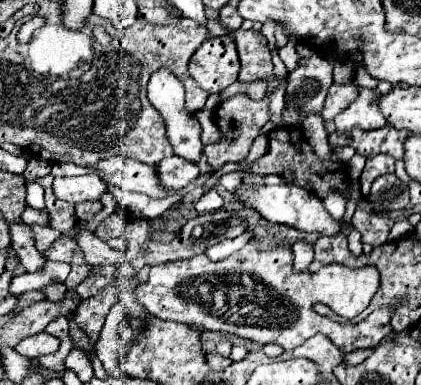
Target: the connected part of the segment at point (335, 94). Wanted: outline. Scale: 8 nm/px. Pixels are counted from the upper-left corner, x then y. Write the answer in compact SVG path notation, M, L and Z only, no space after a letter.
M352 81L348 85L332 85L326 97L326 105L322 109L324 119L334 119L338 113L342 113L354 99L358 97L358 85Z

